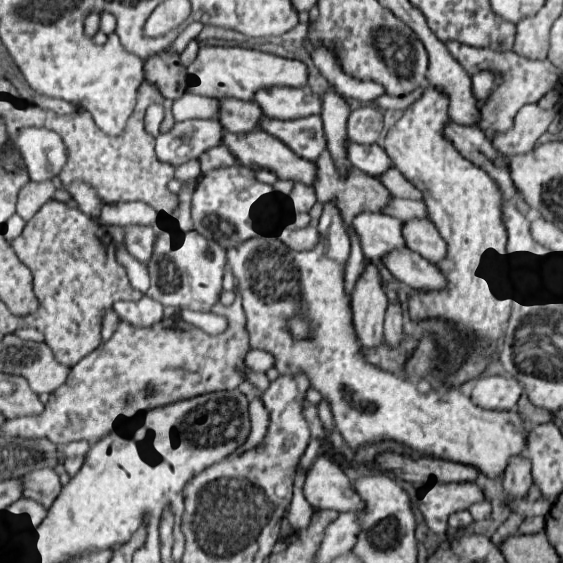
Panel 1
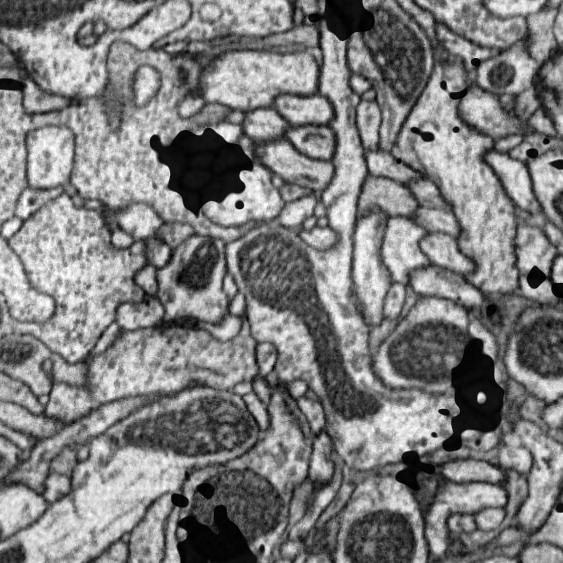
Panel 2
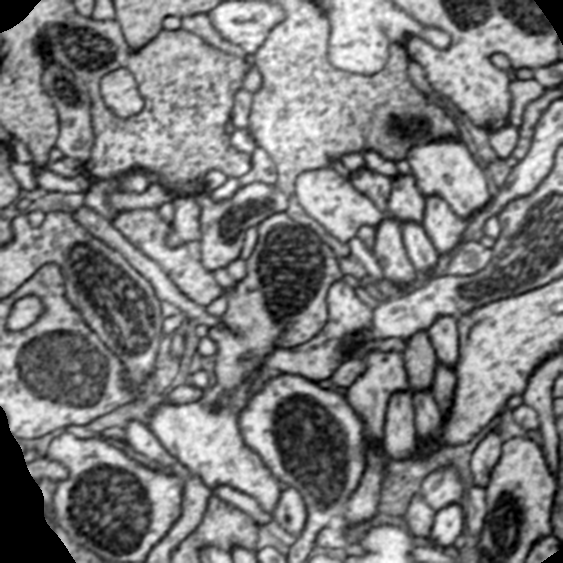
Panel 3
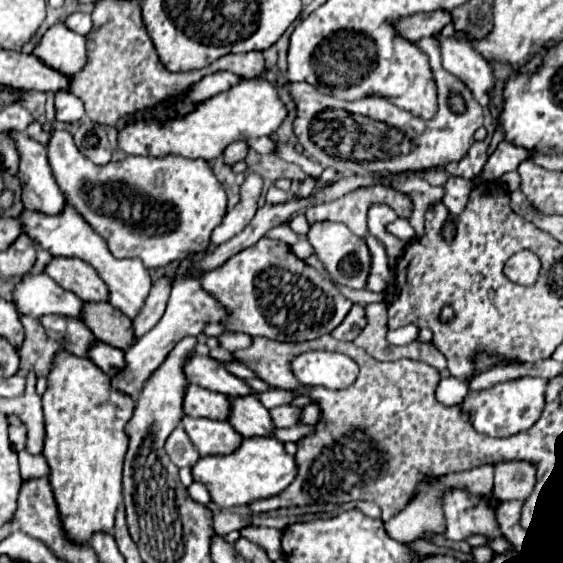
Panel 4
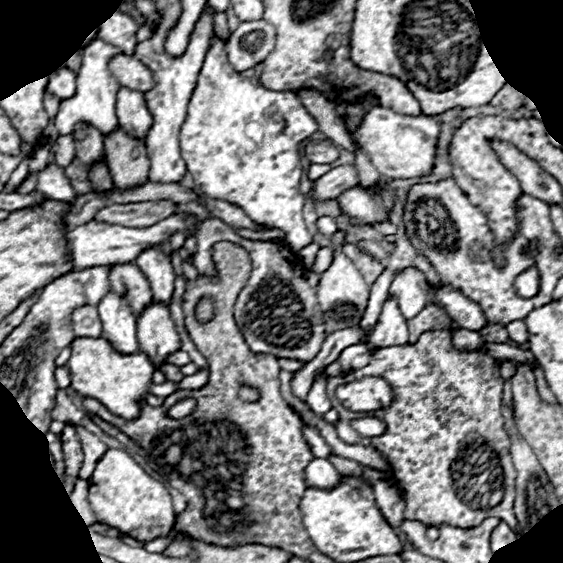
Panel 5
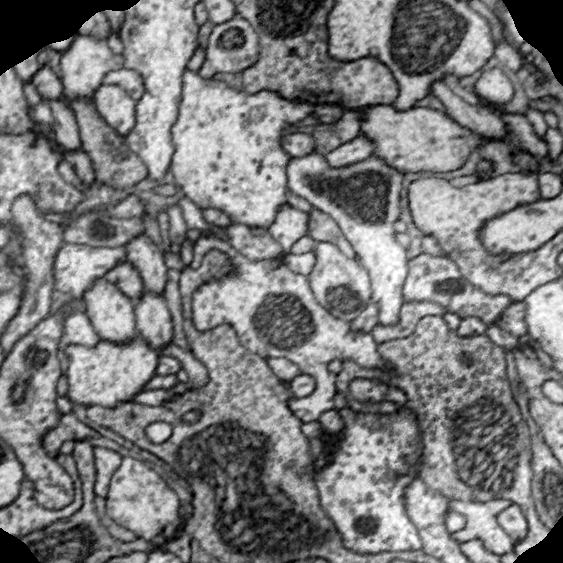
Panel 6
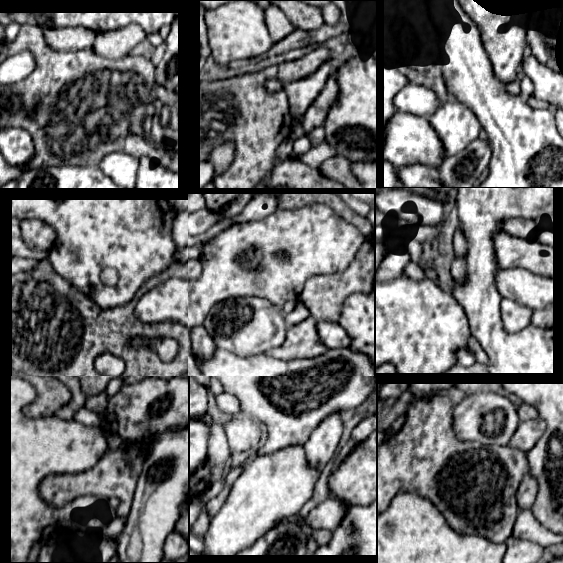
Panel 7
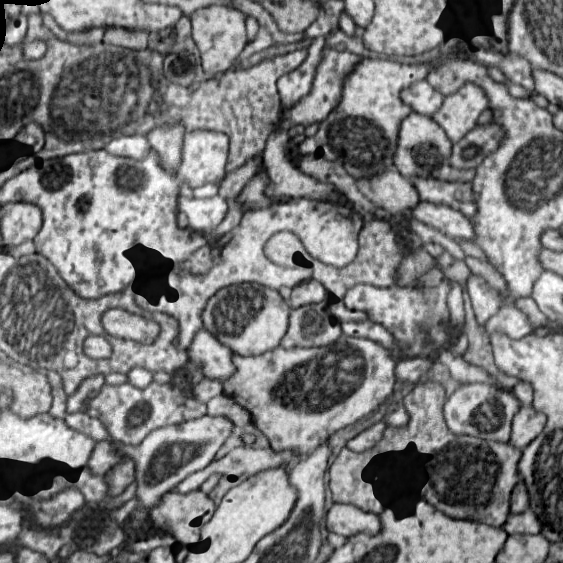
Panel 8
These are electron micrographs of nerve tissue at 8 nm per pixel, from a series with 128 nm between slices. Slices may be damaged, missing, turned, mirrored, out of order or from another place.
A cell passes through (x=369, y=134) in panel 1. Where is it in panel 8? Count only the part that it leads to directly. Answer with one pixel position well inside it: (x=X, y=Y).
(x=421, y=96)

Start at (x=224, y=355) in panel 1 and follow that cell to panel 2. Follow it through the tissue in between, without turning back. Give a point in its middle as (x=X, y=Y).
(x=153, y=361)

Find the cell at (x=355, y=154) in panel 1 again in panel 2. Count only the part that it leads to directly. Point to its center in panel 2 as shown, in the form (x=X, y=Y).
(x=381, y=163)

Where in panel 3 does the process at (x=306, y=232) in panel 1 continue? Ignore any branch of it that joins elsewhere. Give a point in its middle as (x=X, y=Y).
(x=317, y=360)

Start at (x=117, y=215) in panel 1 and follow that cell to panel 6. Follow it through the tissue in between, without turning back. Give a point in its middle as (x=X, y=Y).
(x=235, y=297)

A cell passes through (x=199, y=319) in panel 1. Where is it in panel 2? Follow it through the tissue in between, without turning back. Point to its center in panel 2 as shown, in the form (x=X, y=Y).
(x=231, y=326)

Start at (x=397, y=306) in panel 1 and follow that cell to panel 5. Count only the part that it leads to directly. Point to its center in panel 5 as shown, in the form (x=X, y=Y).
(x=131, y=214)

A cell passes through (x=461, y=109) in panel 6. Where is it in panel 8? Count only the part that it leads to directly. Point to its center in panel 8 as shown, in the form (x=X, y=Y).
(x=347, y=520)

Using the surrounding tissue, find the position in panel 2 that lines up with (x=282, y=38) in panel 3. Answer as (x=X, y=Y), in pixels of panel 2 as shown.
(x=80, y=144)

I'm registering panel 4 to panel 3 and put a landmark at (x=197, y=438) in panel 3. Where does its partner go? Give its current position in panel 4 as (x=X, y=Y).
(x=210, y=119)

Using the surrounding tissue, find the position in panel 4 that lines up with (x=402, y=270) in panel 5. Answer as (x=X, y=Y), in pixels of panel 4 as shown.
(x=357, y=187)

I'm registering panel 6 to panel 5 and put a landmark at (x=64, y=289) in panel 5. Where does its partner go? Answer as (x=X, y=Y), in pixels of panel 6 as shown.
(x=66, y=305)

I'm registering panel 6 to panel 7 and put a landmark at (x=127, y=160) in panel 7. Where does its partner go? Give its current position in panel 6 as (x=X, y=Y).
(x=287, y=478)

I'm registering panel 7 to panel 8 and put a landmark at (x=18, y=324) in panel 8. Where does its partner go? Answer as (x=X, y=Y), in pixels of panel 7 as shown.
(x=29, y=336)

